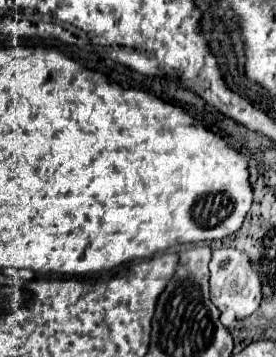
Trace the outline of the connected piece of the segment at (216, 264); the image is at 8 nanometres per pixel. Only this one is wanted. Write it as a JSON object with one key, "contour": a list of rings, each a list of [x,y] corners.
{"contour":[[[216,249],[210,261],[210,301],[214,301],[220,311],[232,309],[238,319],[244,319],[258,309],[260,299],[260,281],[250,265],[250,259],[236,249]]]}

